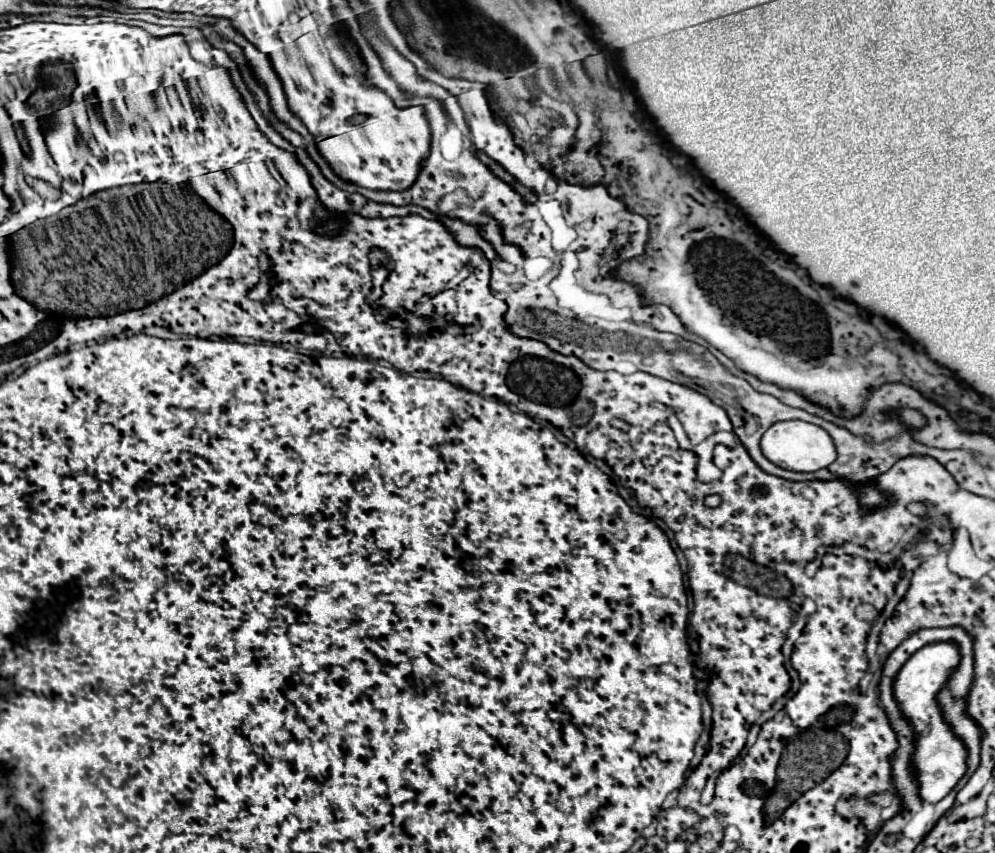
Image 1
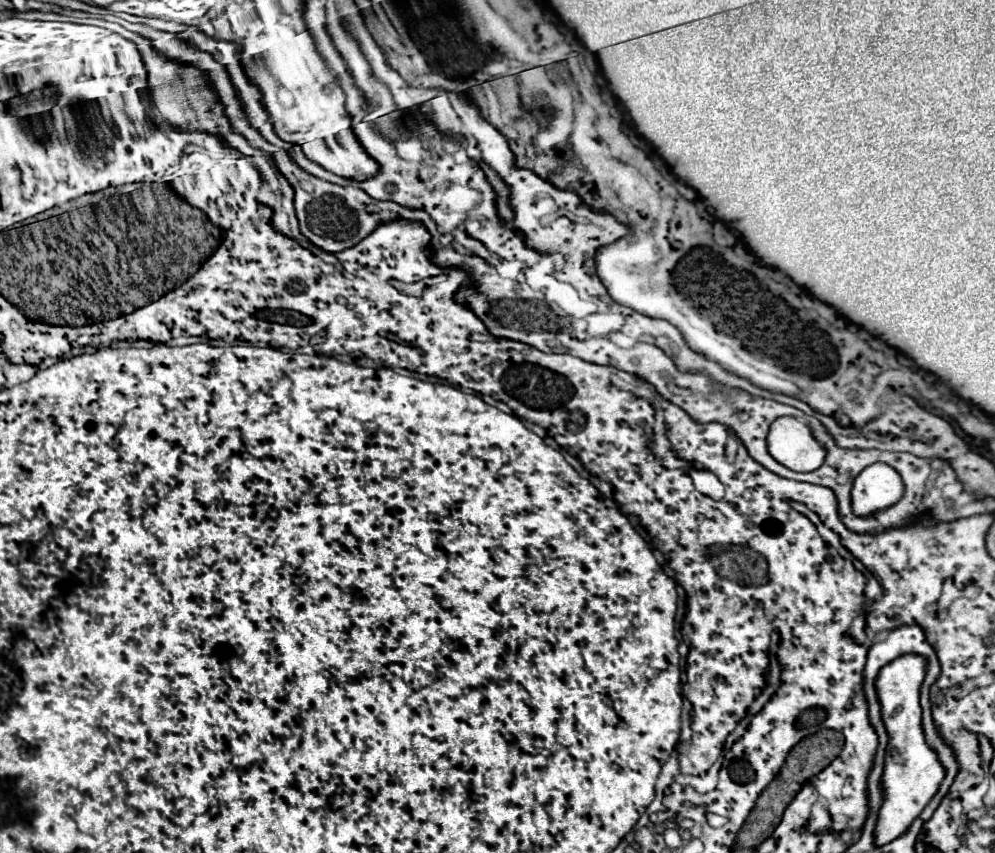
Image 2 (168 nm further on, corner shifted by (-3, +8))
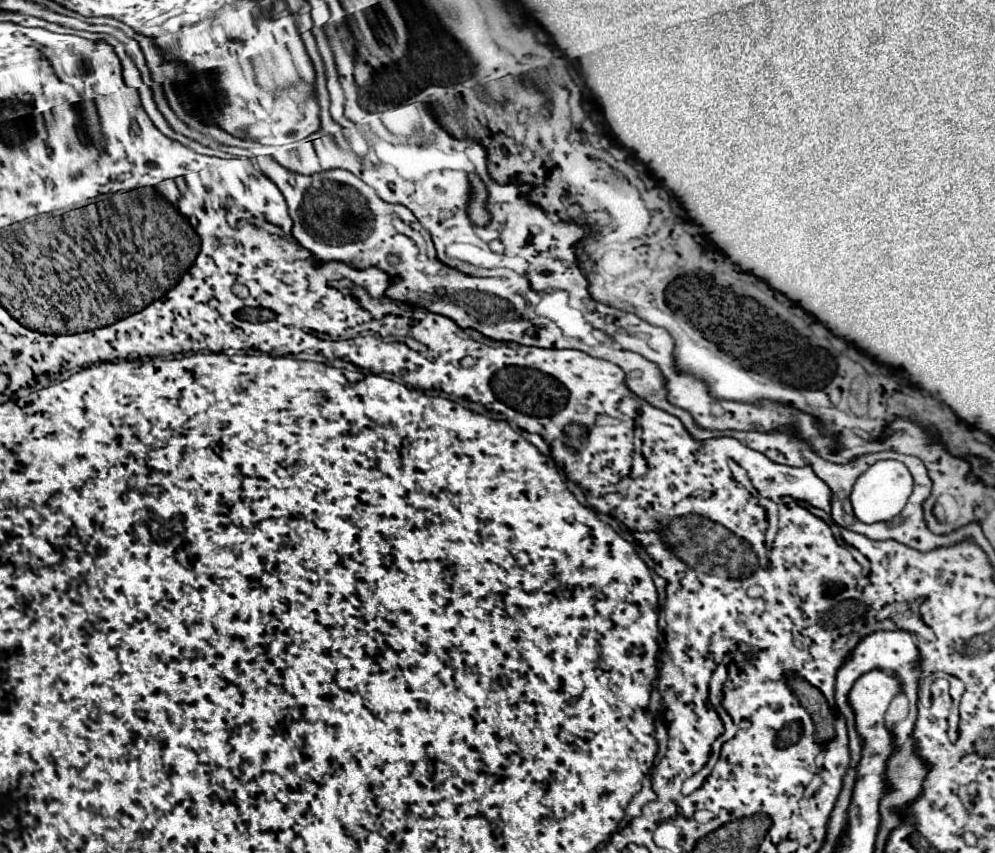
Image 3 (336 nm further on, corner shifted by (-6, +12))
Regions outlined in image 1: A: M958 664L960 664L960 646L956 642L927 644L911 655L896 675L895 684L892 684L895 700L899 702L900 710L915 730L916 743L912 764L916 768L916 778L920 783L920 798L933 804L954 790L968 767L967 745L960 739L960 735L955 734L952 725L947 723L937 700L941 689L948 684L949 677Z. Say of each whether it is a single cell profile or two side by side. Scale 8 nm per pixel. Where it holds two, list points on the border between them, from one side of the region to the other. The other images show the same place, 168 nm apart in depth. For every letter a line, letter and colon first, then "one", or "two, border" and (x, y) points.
A: one

